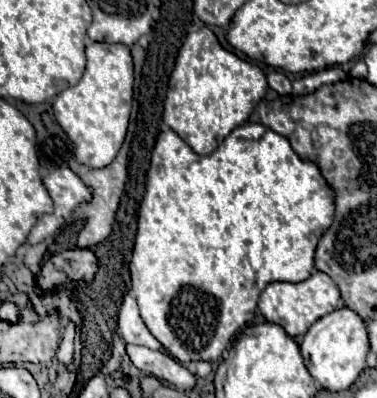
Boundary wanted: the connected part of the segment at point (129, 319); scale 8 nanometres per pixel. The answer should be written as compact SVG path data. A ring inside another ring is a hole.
M129 292L121 304L117 320L116 332L123 338L127 344L139 344L139 346L147 346L151 350L159 350L161 344L157 342L157 338L147 330L145 322L141 320L135 296Z

